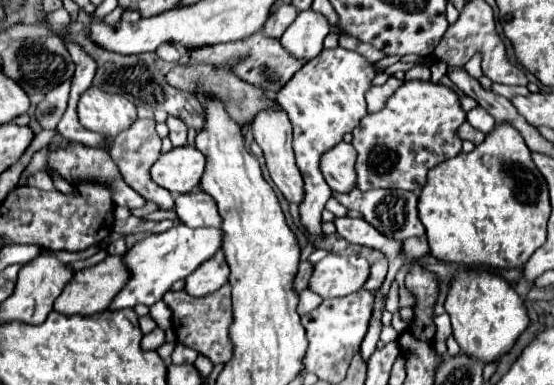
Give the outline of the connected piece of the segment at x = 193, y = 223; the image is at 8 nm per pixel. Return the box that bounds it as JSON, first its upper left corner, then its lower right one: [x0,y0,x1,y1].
[174,190,222,228]

